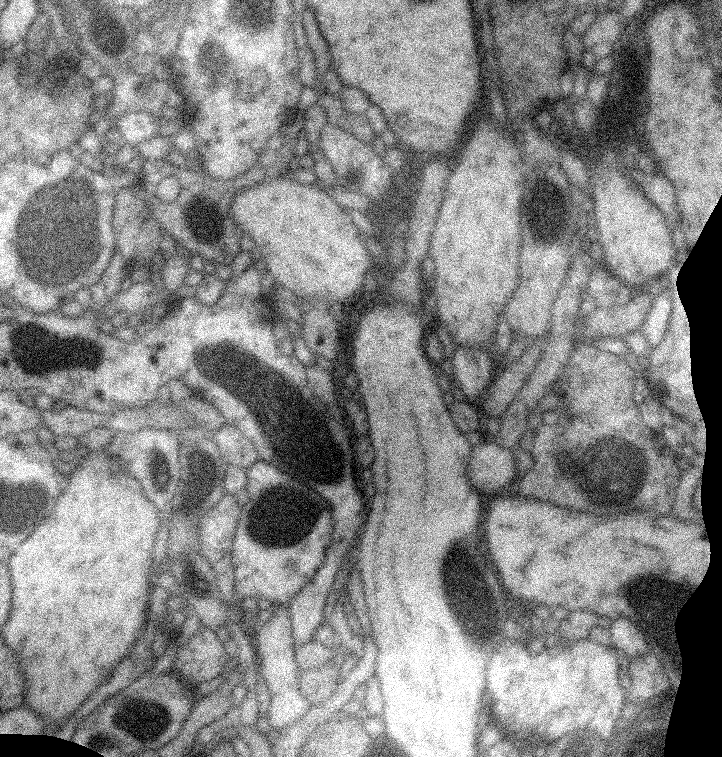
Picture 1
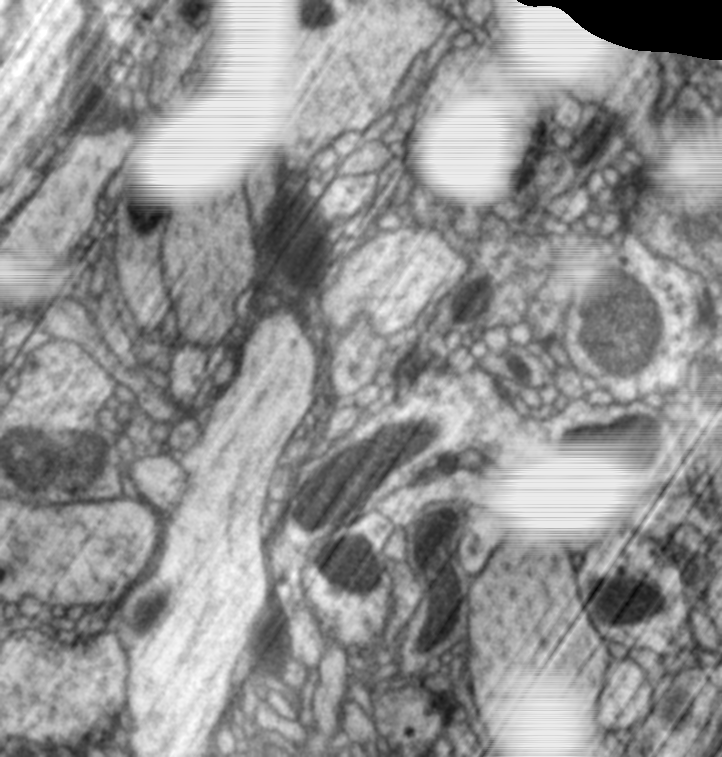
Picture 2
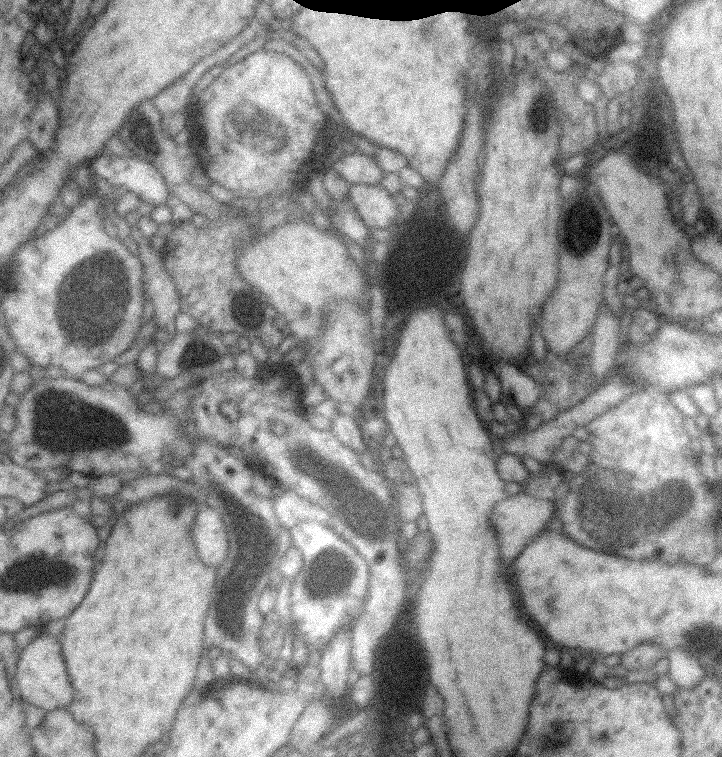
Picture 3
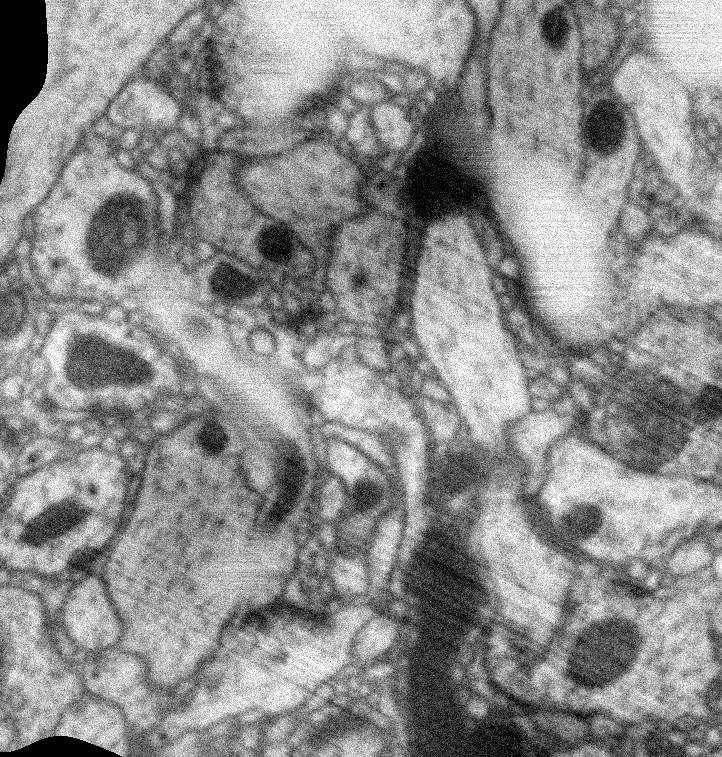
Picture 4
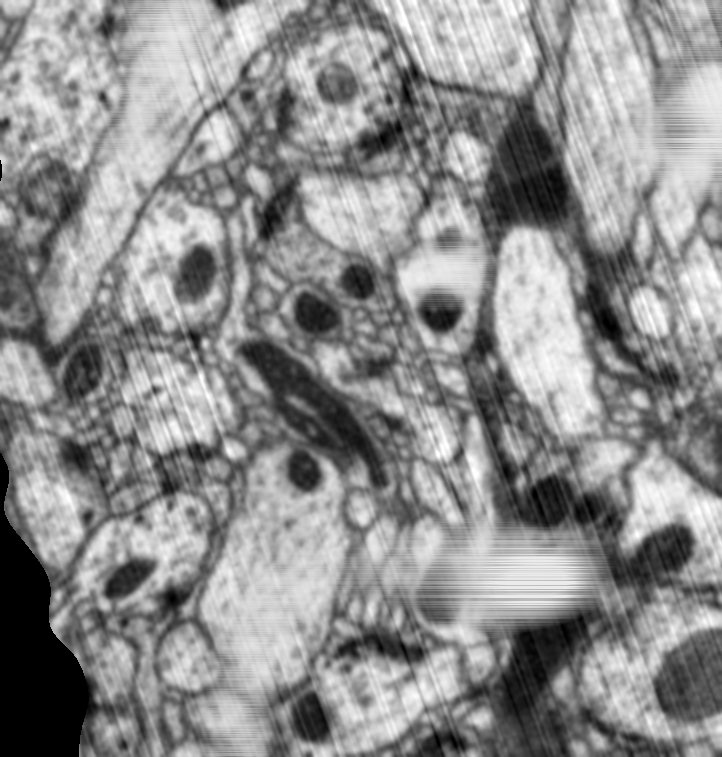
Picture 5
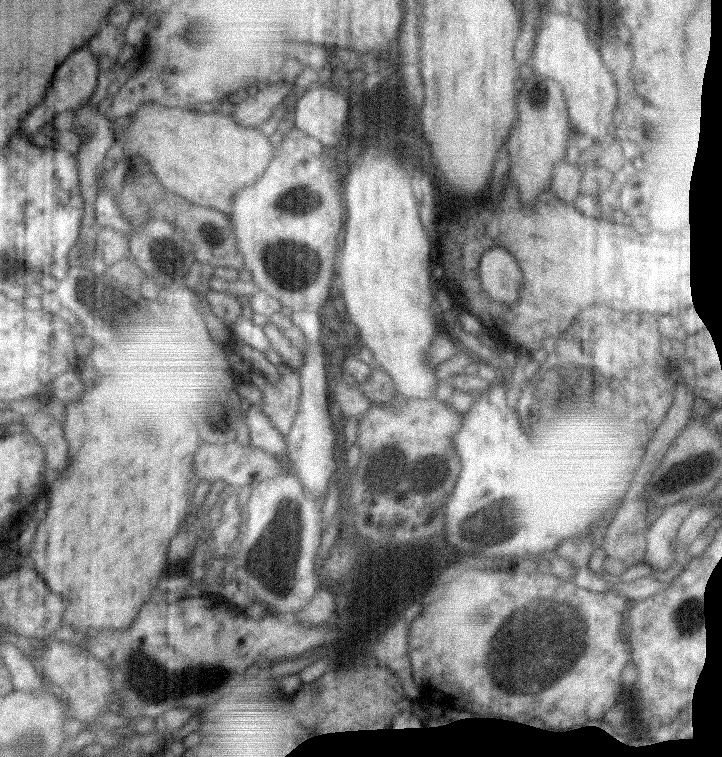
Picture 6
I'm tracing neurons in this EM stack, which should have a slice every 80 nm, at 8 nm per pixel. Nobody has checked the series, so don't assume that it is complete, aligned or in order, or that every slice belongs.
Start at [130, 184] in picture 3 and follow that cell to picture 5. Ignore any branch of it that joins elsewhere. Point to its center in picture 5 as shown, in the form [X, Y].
[218, 138]

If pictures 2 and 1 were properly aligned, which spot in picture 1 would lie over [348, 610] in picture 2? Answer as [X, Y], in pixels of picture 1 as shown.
[273, 558]

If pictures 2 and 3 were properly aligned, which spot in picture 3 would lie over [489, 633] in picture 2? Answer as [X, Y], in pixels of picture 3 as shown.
[184, 630]

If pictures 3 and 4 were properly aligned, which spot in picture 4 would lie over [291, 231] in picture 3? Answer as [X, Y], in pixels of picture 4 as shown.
[313, 160]

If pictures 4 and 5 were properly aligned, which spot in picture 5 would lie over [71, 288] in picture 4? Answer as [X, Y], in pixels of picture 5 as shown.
[154, 333]

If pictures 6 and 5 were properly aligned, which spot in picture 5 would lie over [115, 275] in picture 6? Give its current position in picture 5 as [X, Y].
[265, 325]

